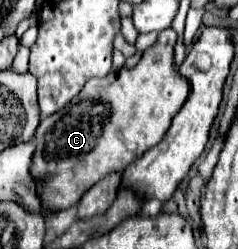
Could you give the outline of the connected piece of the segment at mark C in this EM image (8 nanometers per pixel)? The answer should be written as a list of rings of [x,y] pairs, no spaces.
[[[174,29],[162,31],[158,35],[156,45],[144,51],[136,67],[132,69],[122,67],[120,71],[112,71],[106,77],[90,79],[78,93],[78,97],[70,101],[70,105],[40,121],[34,135],[36,153],[30,173],[34,173],[34,177],[38,179],[38,191],[42,193],[40,199],[46,207],[60,211],[76,205],[80,197],[104,175],[112,171],[124,171],[136,157],[140,157],[146,149],[154,147],[164,137],[172,117],[184,105],[190,89],[186,77],[182,77],[174,65],[174,43],[176,43]]]

